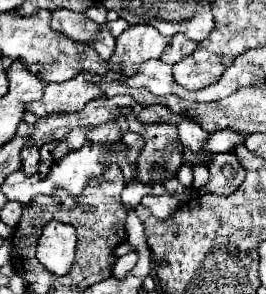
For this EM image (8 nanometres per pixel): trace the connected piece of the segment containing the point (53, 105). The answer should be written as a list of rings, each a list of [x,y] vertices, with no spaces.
[[[75,76],[61,84],[47,84],[43,100],[31,102],[27,105],[26,111],[31,111],[37,117],[45,117],[51,112],[65,110],[65,112],[77,112],[85,108],[89,100],[101,98],[103,92],[99,86],[87,82],[87,76]]]

